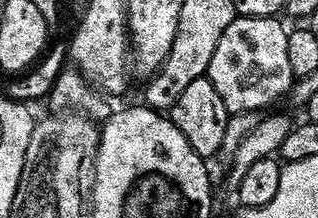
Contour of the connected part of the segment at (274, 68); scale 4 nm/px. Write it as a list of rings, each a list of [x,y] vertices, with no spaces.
[[[235,16],[234,21],[224,27],[220,43],[216,43],[206,76],[212,87],[216,87],[220,99],[224,99],[224,107],[231,115],[269,110],[273,101],[291,92],[296,78],[288,63],[288,29],[278,20],[277,16]]]

